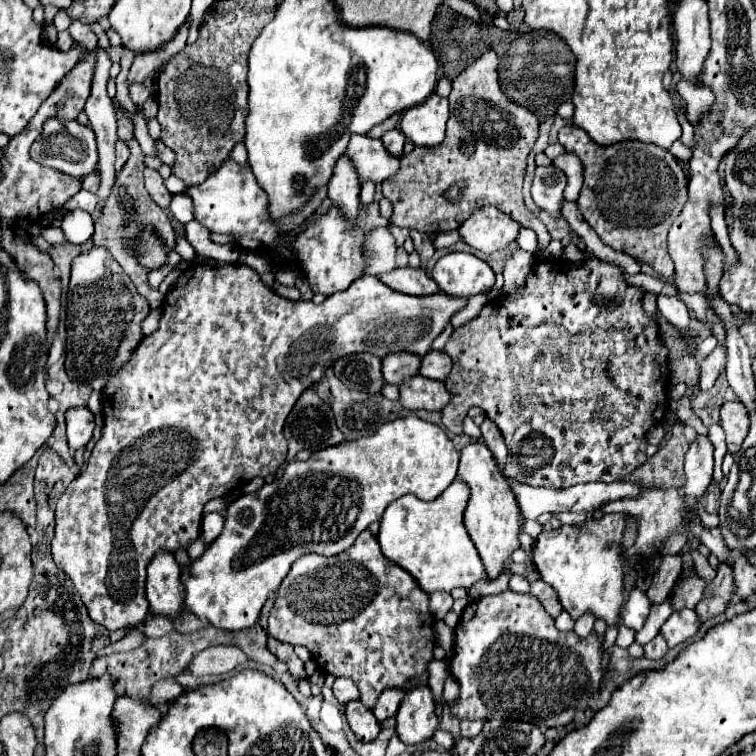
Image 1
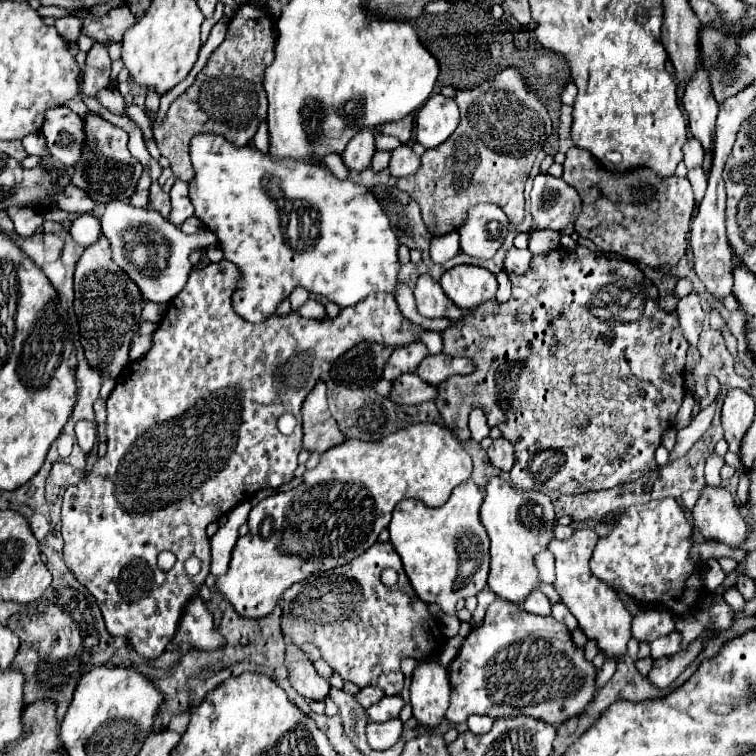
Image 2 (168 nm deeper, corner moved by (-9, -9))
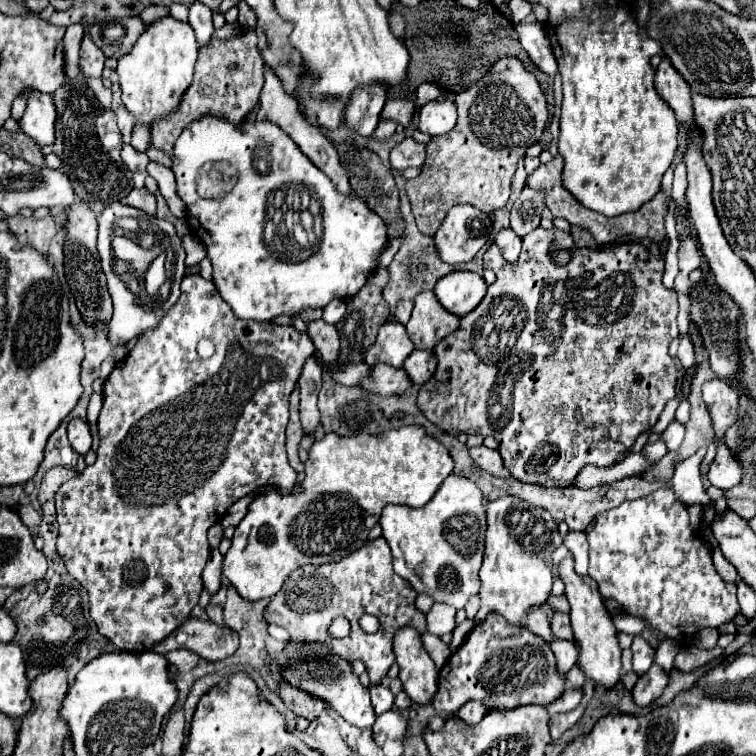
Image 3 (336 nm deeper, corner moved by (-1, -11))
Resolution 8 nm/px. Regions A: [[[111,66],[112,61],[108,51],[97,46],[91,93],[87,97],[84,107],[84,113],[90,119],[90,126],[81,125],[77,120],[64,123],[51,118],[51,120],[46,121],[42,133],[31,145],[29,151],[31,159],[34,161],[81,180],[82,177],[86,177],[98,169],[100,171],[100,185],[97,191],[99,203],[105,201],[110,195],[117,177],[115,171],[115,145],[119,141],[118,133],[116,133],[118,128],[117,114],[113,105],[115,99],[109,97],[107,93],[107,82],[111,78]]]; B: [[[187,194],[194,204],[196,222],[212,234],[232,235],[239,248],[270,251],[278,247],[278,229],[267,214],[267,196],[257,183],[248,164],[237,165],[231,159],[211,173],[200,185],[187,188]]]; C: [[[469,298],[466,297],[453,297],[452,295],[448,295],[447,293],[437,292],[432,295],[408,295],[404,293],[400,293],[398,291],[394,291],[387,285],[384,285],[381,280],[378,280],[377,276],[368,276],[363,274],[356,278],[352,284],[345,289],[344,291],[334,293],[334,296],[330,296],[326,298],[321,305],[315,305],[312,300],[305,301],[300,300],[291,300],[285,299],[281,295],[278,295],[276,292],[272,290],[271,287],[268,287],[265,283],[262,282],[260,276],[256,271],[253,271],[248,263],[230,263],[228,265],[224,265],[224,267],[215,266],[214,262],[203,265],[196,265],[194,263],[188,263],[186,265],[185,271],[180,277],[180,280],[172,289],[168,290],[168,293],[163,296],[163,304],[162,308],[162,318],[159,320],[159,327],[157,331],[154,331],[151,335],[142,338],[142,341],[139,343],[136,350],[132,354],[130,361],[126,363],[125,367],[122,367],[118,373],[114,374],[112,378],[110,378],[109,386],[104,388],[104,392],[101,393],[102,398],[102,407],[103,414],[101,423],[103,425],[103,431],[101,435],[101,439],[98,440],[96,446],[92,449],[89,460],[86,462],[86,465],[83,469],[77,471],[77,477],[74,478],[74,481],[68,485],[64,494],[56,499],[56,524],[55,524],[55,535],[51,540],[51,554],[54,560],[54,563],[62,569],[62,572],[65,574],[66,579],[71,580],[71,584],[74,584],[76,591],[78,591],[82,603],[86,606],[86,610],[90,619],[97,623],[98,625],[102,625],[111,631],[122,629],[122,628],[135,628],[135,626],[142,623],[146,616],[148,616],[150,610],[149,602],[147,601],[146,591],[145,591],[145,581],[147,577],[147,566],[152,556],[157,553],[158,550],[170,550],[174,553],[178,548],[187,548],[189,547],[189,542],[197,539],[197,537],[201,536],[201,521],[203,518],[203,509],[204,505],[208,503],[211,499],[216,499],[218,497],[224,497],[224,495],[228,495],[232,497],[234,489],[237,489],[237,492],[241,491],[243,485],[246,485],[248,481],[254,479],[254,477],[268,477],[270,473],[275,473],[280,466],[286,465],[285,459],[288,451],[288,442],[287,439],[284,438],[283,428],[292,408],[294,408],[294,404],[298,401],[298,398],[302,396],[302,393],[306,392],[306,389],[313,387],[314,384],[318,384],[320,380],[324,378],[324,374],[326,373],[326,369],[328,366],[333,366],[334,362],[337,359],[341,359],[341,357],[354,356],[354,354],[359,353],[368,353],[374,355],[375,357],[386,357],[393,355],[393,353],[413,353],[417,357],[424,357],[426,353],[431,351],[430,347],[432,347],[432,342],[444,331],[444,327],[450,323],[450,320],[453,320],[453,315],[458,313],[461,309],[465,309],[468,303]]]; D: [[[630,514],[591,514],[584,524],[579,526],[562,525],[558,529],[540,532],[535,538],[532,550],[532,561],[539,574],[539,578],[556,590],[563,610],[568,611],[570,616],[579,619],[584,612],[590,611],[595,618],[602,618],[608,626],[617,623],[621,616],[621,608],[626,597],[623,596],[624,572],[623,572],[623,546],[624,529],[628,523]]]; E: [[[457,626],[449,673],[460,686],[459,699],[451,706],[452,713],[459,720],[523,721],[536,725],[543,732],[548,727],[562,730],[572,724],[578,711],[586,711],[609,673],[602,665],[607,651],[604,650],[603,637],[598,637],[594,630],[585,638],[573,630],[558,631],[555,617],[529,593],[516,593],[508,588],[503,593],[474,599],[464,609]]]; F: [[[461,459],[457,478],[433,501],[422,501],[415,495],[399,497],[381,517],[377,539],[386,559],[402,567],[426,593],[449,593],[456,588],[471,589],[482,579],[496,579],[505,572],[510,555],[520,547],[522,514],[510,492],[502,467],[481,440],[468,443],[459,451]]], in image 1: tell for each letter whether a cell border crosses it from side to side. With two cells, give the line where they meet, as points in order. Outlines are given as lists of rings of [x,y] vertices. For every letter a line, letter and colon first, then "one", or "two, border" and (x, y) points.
A: two, border (90, 126), (97, 146), (98, 168)
B: one
C: one
D: one
E: one
F: two, border (456, 478), (469, 488), (462, 521), (481, 558), (487, 577)

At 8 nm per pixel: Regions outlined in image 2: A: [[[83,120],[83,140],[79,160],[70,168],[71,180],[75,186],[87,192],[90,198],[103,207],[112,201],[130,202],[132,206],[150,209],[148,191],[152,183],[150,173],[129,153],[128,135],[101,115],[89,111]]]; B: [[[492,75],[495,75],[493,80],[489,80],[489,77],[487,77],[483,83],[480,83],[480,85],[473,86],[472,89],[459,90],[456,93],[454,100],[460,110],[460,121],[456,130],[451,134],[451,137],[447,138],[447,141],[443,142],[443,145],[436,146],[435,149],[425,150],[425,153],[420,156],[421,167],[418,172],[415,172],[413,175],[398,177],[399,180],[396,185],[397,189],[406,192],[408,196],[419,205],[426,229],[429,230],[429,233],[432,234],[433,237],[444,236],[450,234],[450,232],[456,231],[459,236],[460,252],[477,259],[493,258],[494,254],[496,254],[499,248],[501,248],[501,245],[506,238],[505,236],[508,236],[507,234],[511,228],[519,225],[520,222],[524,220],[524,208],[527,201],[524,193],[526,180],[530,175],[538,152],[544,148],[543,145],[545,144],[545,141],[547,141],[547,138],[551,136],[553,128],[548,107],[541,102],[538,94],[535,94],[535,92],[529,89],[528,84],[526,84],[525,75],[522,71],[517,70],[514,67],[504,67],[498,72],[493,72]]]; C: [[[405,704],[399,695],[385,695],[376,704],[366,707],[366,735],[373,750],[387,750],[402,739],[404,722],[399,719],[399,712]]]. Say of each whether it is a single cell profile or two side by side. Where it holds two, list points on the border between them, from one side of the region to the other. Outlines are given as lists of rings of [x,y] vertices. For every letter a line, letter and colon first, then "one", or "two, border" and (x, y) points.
A: two, border (145, 170), (138, 178), (129, 201)
B: two, border (511, 227), (504, 213), (494, 203), (482, 201), (476, 203), (466, 213), (455, 230)
C: two, border (398, 717), (391, 717), (385, 721), (368, 721)

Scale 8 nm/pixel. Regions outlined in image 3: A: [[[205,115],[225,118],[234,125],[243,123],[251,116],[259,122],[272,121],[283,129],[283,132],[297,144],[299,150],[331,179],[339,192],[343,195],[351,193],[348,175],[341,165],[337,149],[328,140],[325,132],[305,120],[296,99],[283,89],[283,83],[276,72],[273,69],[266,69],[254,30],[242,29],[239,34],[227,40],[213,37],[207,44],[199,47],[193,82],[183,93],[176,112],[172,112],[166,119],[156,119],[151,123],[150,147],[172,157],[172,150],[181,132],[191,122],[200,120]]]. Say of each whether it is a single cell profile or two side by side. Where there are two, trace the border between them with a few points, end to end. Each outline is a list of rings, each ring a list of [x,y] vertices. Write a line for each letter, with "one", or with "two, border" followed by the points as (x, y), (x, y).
A: two, border (266, 69), (263, 72), (262, 88), (252, 116)

